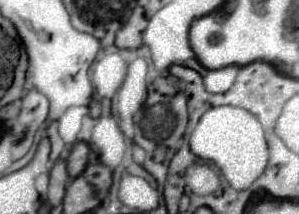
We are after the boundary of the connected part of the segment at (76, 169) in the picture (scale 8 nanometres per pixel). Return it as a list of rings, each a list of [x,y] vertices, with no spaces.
[[[76,143],[74,147],[72,147],[72,151],[70,151],[70,155],[68,155],[68,159],[66,159],[66,165],[68,165],[68,175],[74,179],[74,177],[78,177],[84,169],[86,169],[86,165],[88,165],[88,161],[90,161],[90,147],[88,147],[88,143]]]

